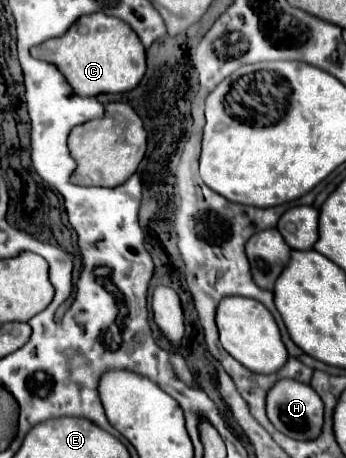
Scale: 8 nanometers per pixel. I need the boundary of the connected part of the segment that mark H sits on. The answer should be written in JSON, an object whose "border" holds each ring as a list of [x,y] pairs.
{"border":[[[280,379],[276,385],[272,385],[272,389],[266,395],[266,413],[270,423],[278,431],[282,431],[292,439],[302,439],[302,441],[316,439],[320,435],[324,421],[324,405],[318,393],[310,385],[294,379]]]}

